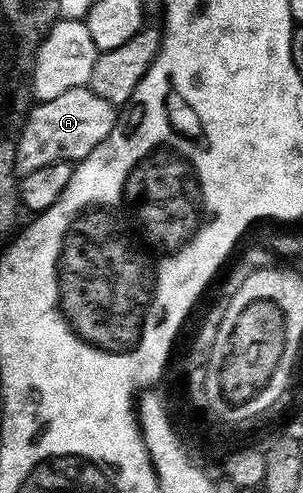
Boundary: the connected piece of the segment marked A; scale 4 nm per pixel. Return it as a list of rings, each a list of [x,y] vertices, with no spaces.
[[[91,87],[70,90],[70,94],[62,94],[62,98],[54,98],[54,102],[37,103],[28,113],[28,120],[16,141],[16,175],[23,178],[34,174],[34,170],[42,170],[45,166],[54,166],[58,161],[75,165],[84,160],[116,128],[118,110],[106,98],[98,98]]]

